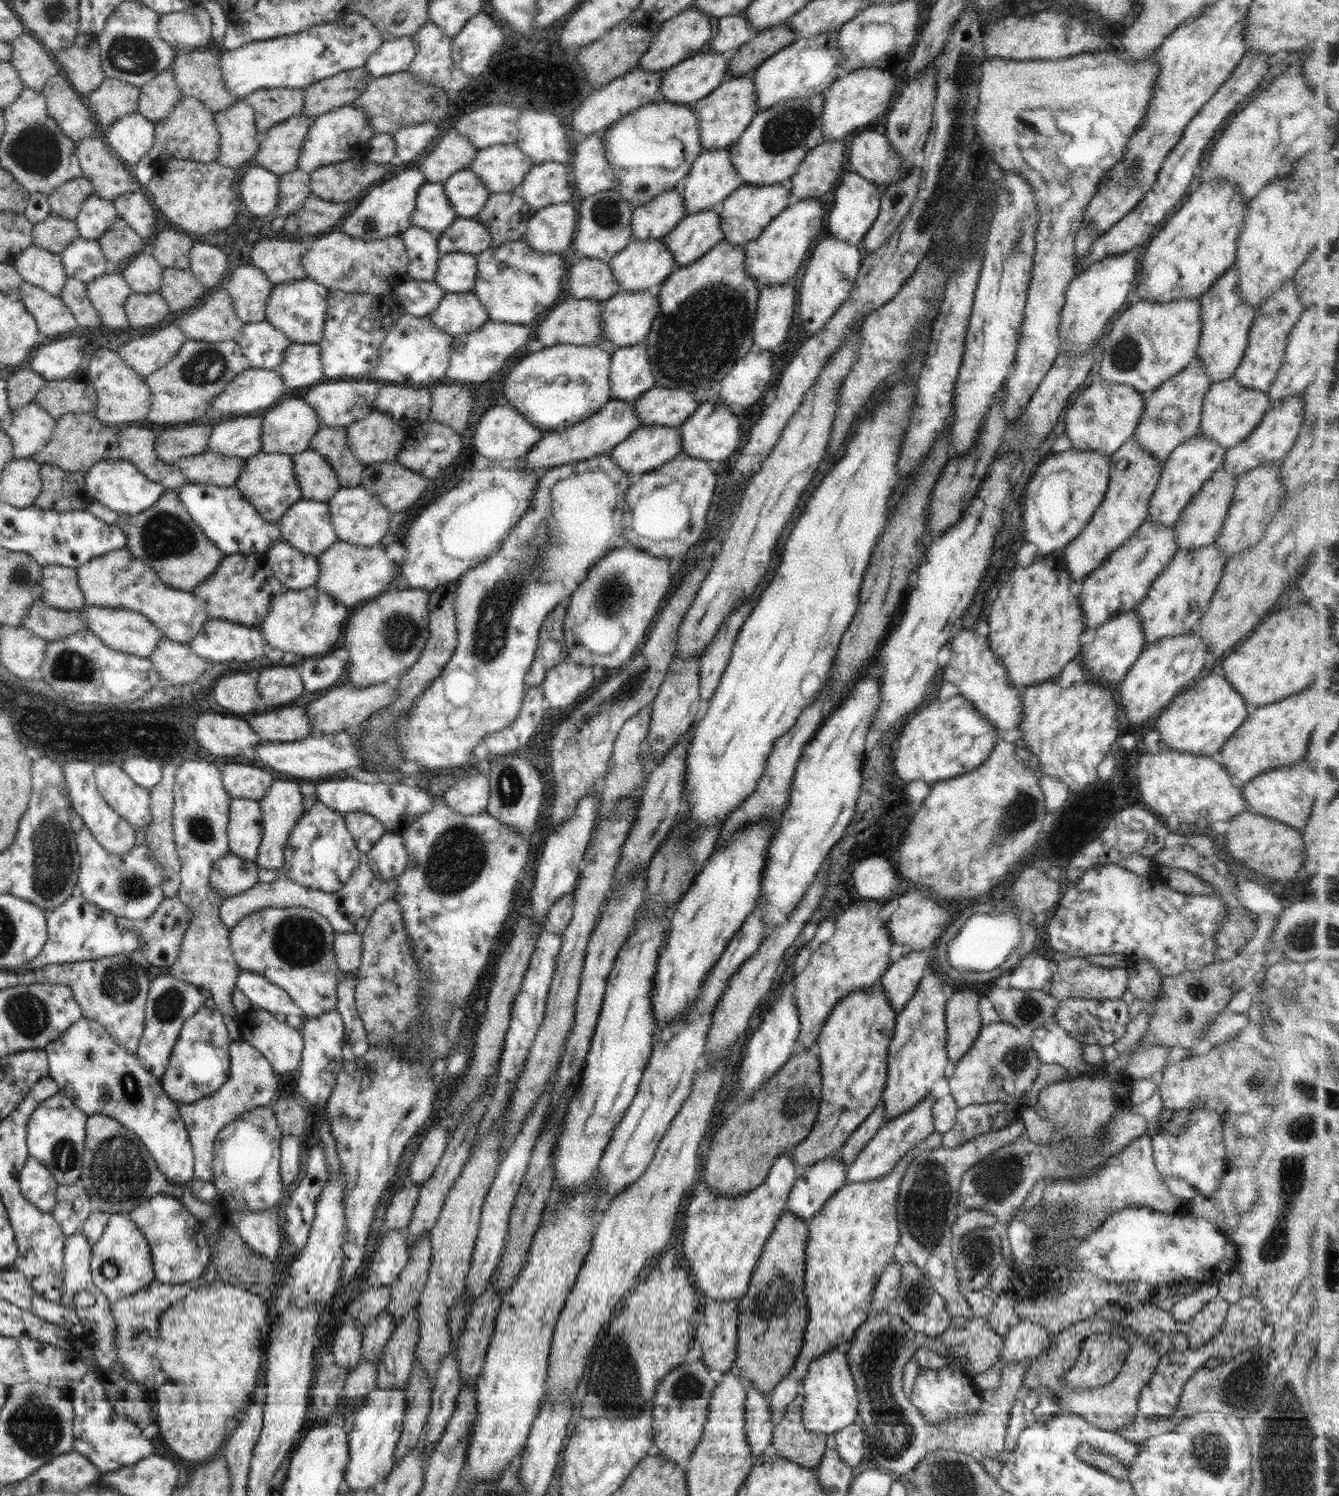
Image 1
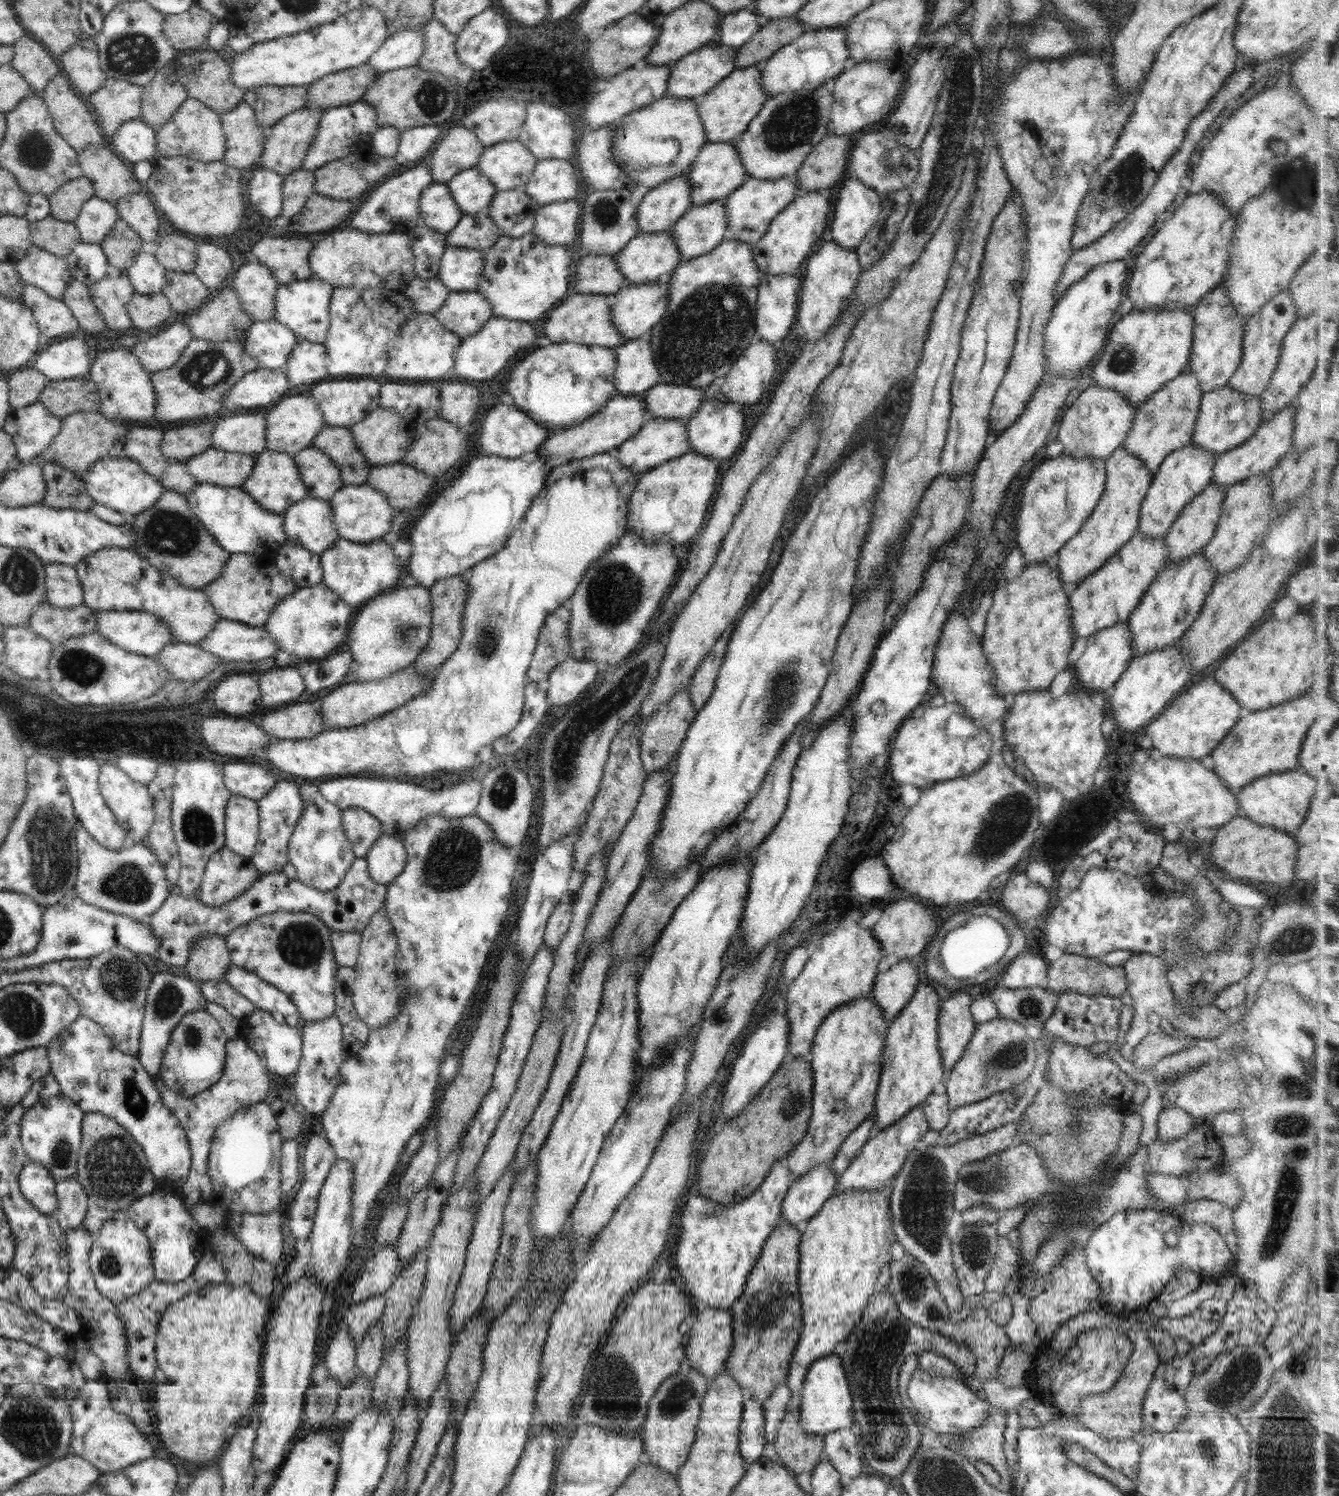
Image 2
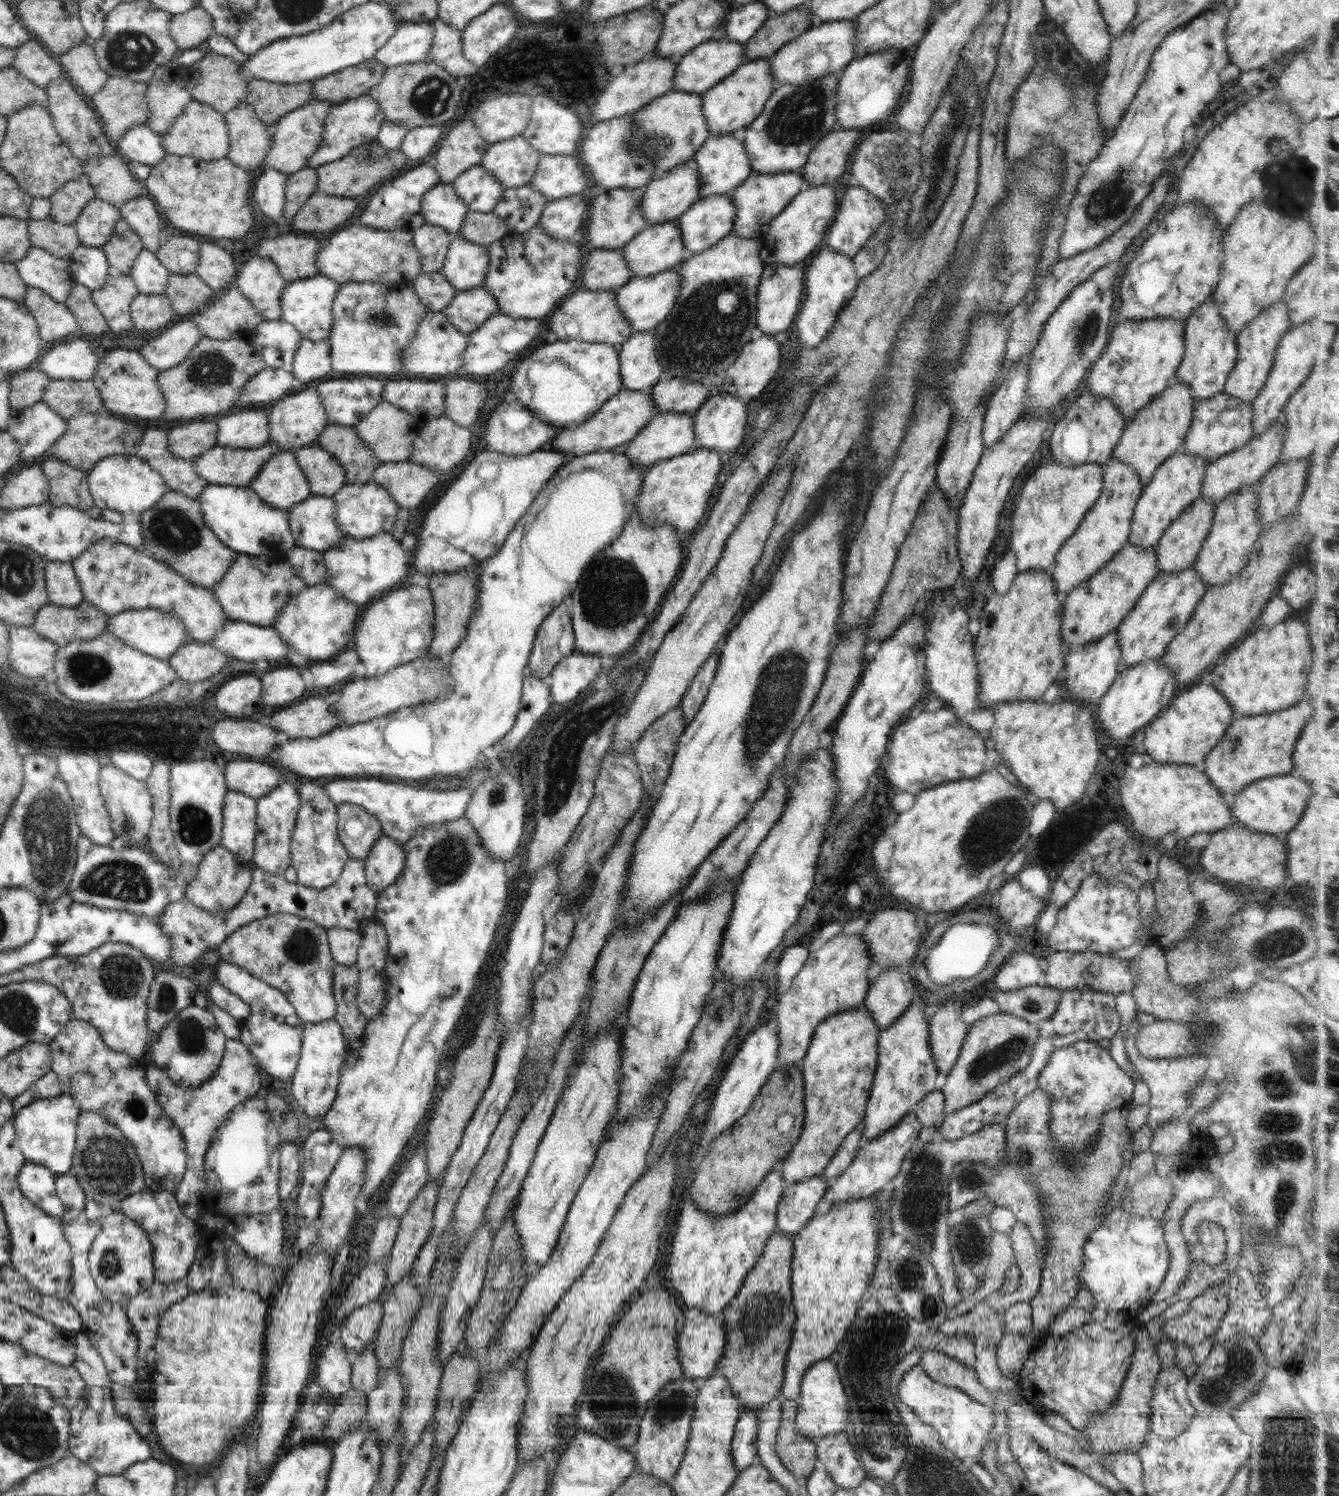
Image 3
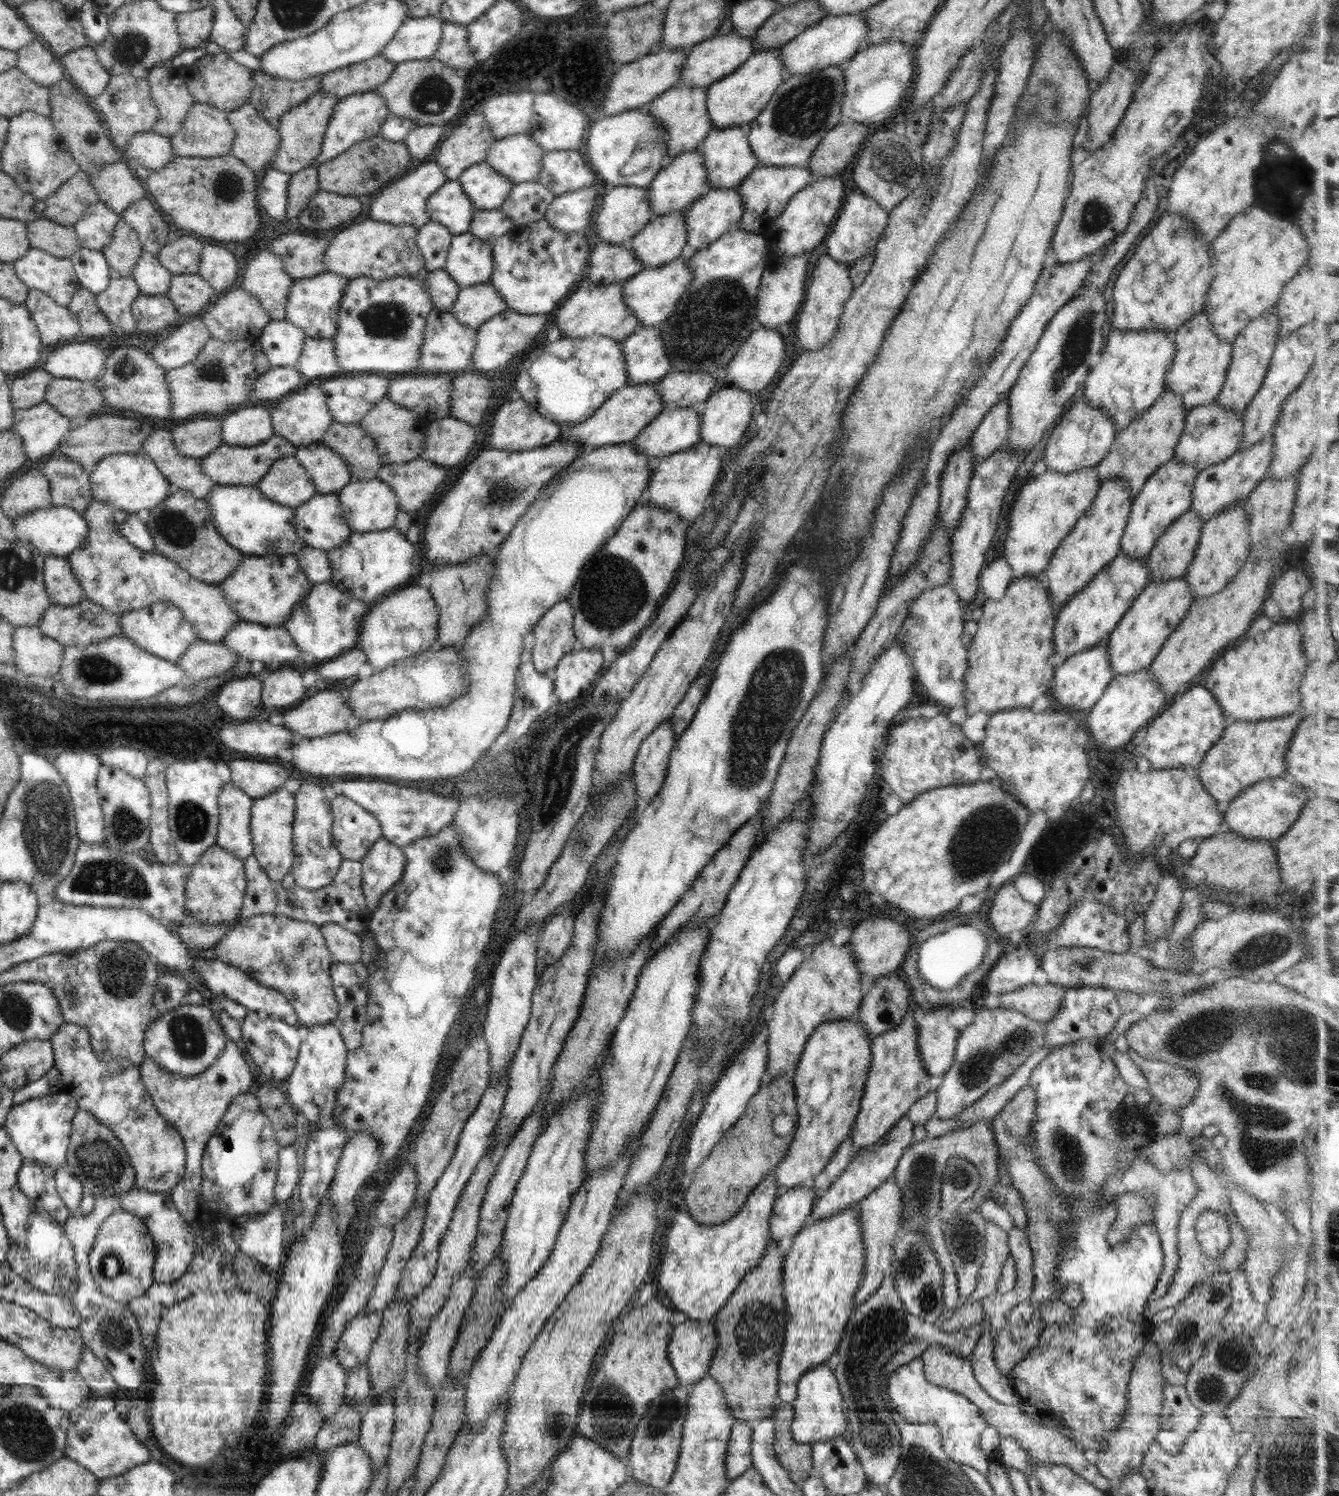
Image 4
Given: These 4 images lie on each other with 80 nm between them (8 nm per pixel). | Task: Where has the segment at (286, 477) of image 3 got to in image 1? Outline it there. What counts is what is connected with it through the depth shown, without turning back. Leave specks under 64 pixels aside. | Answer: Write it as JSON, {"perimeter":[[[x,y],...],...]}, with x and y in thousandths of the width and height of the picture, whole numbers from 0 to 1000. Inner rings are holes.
{"perimeter":[[[196,301],[192,302],[184,307],[183,312],[176,324],[179,327],[179,330],[188,336],[193,344],[205,350],[217,338],[226,333],[226,328],[220,317],[219,307],[216,303],[199,303]]]}

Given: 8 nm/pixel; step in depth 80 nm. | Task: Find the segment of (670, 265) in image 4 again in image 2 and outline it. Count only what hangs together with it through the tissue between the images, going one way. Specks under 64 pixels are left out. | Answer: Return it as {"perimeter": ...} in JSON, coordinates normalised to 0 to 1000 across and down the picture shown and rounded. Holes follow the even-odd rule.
{"perimeter":[[[496,189],[476,190],[476,191],[466,191],[461,197],[455,199],[456,209],[458,217],[465,225],[465,229],[471,229],[484,225],[488,217],[497,209],[497,191]]]}

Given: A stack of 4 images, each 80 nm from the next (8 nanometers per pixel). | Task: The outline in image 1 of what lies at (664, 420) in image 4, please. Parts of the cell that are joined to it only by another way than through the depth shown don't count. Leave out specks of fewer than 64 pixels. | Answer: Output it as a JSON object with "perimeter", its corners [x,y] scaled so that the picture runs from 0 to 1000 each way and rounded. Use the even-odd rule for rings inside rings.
{"perimeter":[[[479,284],[456,301],[458,308],[474,320],[509,303],[508,287]]]}

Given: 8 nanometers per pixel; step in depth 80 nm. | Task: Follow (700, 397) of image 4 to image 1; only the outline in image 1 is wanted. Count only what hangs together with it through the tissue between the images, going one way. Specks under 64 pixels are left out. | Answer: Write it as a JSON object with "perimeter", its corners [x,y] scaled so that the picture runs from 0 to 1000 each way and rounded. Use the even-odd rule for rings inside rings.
{"perimeter":[[[487,259],[473,269],[475,279],[479,284],[493,284],[507,287],[523,270],[513,261]]]}

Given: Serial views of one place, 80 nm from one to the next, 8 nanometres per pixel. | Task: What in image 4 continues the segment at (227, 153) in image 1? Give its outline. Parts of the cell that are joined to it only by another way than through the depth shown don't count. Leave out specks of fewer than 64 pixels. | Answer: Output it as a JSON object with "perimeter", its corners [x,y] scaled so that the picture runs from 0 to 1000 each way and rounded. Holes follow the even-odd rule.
{"perimeter":[[[186,68],[176,74],[170,75],[170,80],[176,88],[173,104],[180,107],[188,115],[199,114],[207,102],[209,95],[208,88],[202,84],[201,81],[194,78]]]}

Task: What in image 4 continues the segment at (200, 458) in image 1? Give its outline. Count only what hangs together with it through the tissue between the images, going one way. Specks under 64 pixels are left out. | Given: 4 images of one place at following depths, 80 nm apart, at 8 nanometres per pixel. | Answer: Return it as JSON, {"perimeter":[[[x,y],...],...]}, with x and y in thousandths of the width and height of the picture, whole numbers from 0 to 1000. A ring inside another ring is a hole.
{"perimeter":[[[205,290],[194,297],[180,299],[166,296],[161,301],[150,307],[152,316],[164,324],[191,325],[193,322],[201,315],[203,309],[211,305],[220,305],[222,299],[213,293]]]}

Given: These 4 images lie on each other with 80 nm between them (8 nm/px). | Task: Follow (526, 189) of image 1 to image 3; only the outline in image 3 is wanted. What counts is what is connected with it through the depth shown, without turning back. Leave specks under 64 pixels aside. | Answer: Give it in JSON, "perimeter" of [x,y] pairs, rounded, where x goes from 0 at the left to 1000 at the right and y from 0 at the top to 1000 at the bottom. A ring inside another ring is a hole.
{"perimeter":[[[404,104],[396,124],[413,134],[435,129],[438,122],[428,104]]]}

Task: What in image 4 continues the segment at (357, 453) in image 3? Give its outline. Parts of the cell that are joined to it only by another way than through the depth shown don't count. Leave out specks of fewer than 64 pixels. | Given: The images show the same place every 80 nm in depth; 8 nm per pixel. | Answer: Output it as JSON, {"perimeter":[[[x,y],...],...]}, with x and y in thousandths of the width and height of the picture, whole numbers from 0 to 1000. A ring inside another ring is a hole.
{"perimeter":[[[249,281],[239,295],[259,309],[263,321],[279,320],[287,310],[282,303],[280,295],[270,287],[268,283],[255,283]]]}

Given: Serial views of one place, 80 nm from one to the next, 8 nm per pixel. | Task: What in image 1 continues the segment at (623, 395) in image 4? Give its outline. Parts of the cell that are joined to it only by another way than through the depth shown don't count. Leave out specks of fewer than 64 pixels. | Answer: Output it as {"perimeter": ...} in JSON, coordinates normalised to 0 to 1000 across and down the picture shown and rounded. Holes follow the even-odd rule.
{"perimeter":[[[456,267],[446,275],[441,279],[435,282],[429,283],[429,285],[423,285],[423,287],[406,289],[405,292],[399,299],[394,303],[394,305],[388,306],[386,309],[387,312],[396,314],[400,318],[404,313],[412,314],[414,311],[429,309],[430,308],[437,308],[442,305],[456,305],[458,299],[467,295],[478,284],[477,279],[475,279],[473,271],[462,267]]]}

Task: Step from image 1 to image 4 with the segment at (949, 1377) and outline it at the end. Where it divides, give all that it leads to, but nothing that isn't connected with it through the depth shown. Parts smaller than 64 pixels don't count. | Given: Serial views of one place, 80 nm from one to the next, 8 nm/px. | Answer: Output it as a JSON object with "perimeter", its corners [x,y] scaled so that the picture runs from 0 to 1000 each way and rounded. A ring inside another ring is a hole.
{"perimeter":[[[687,906],[668,916],[668,918],[662,922],[662,929],[662,936],[669,945],[671,944],[675,949],[683,952],[698,952],[703,959],[704,970],[709,976],[726,980],[738,987],[739,973],[731,967],[732,959],[739,953],[737,949],[733,946],[730,940],[719,932],[692,923]]]}

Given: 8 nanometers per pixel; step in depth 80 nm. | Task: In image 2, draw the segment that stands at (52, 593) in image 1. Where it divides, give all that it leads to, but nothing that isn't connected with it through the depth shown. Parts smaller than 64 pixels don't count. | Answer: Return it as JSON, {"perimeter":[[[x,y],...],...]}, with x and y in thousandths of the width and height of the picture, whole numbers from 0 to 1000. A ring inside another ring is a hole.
{"perimeter":[[[34,376],[34,395],[35,402],[45,406],[58,406],[63,403],[62,393],[55,378]]]}

